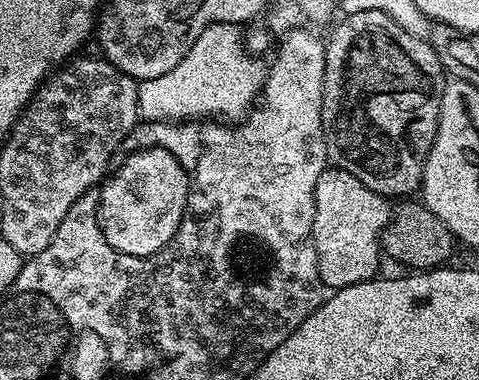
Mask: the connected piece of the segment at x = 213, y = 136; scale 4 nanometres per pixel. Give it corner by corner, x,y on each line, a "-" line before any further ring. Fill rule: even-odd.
296,26
281,36
282,48
279,49
278,56
271,63
268,63
261,92
253,104
252,110
242,122
232,126
212,119
171,121
169,123
142,121
123,139
121,146
121,150
126,153
150,147
160,147
174,155
175,159
189,173
191,182
199,186
199,190
214,191
214,187
218,187
218,191
226,191
226,243
234,243
234,255
250,255
250,279
254,279
254,287
258,287
258,351
275,351
328,298
328,288
320,281
312,235
316,180
328,166
326,134
322,128
322,86
326,72
326,44
323,36
321,38
306,30
305,26

